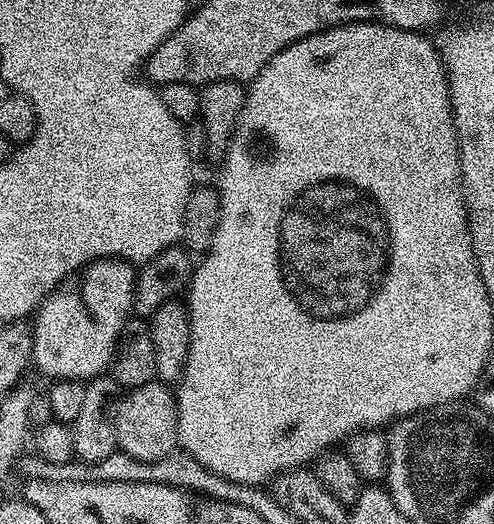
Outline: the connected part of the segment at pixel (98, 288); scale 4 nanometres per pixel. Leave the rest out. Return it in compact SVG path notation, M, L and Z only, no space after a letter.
M103 259L100 261L92 261L84 269L73 273L71 277L67 277L36 310L36 316L32 321L32 332L34 335L34 355L32 358L33 364L38 364L38 369L42 373L47 373L50 379L57 379L60 381L81 381L85 382L87 379L96 377L107 372L110 364L110 358L114 355L114 344L118 341L120 331L124 327L124 323L130 320L132 310L134 308L134 283L136 280L136 269L129 261L121 259Z

